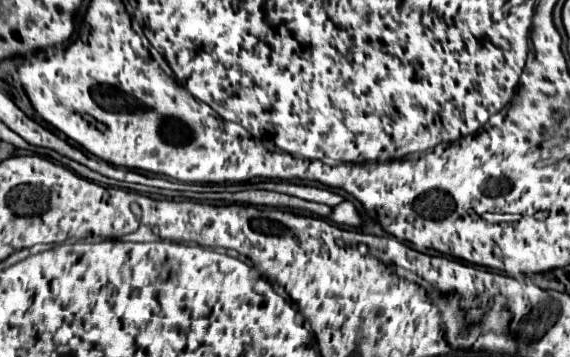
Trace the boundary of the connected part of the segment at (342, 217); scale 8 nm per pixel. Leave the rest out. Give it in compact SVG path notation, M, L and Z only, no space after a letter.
M348 200L334 206L334 210L330 214L330 220L340 224L340 226L360 226L362 224L362 218L360 218L356 206L352 202L348 202Z

